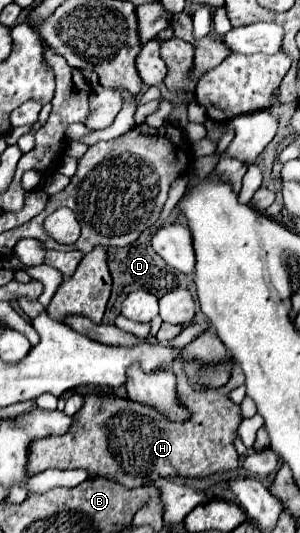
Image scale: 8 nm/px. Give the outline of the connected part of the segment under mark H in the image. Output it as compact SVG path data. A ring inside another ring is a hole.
M212 329L200 333L192 343L182 347L182 359L184 361L174 359L172 371L176 373L178 401L190 413L186 421L172 423L168 417L162 417L148 405L126 401L118 395L88 393L84 405L74 415L74 423L70 425L68 433L44 437L32 443L28 471L40 473L52 467L84 469L88 471L90 479L106 477L130 489L166 477L208 477L216 471L234 471L238 467L234 439L238 437L238 425L242 417L228 393L244 383L244 373L236 361L230 361L224 343ZM188 361L196 361L200 365L228 363L230 379L218 389L194 387L184 371L184 363Z

